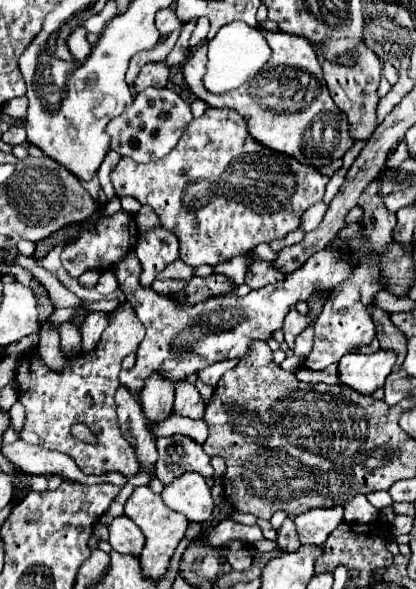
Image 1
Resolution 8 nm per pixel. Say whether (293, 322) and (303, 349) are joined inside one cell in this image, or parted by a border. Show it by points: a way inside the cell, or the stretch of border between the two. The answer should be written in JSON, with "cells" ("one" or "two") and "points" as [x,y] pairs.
{"cells":"two","points":[[292,348],[294,346],[296,337],[300,335],[300,333],[302,333],[304,329],[313,326]]}

